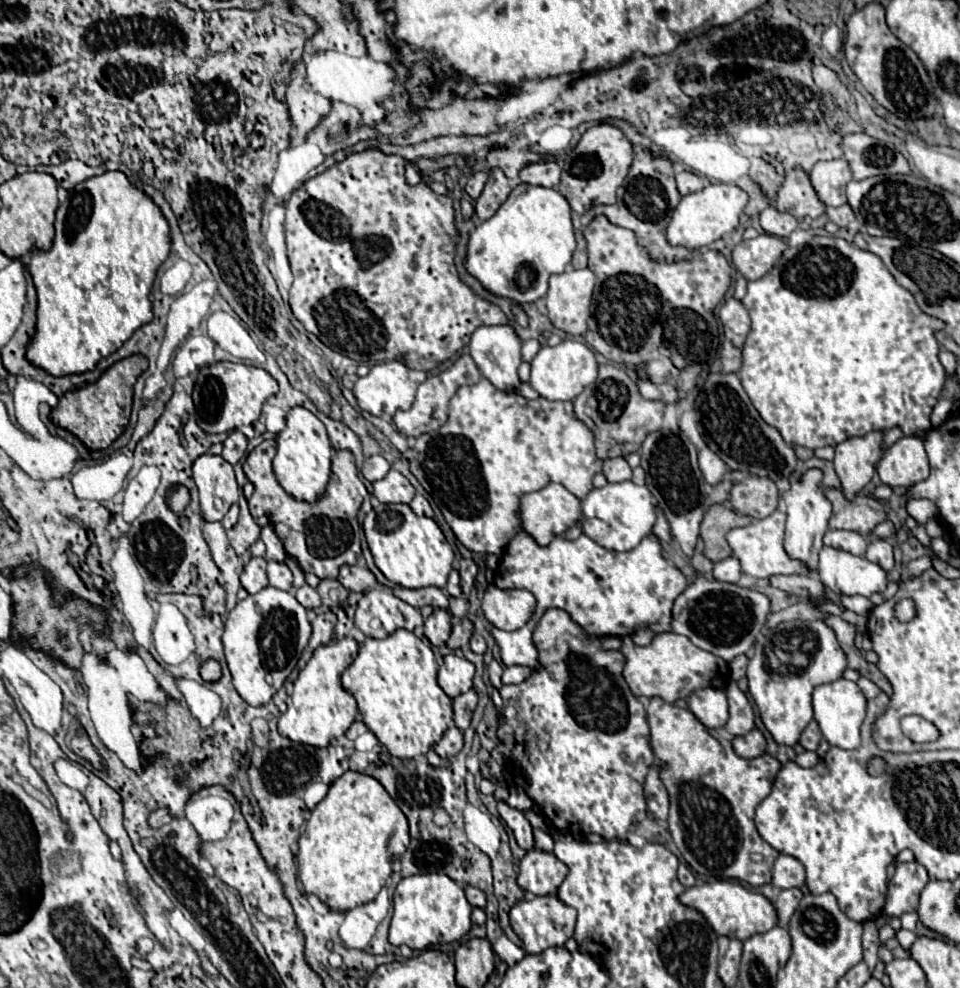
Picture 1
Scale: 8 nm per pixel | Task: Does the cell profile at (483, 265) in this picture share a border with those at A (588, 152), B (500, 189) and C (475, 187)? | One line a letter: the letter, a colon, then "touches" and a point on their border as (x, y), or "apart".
A: touches (565, 198)
B: touches (498, 207)
C: apart

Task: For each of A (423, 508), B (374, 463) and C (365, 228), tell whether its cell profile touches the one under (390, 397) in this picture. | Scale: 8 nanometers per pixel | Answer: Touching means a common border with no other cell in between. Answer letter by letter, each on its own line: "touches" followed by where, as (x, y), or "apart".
A: apart
B: apart
C: touches (393, 359)

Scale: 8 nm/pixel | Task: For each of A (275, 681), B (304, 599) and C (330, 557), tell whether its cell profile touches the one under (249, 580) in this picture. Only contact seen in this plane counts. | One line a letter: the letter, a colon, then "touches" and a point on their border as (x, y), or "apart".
A: touches (259, 591)
B: apart
C: apart

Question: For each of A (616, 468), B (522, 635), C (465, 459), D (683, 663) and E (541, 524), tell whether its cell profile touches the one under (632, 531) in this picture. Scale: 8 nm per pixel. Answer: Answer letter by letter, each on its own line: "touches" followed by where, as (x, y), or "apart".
A: touches (619, 481)
B: touches (613, 549)
C: touches (587, 493)
D: apart
E: touches (581, 511)

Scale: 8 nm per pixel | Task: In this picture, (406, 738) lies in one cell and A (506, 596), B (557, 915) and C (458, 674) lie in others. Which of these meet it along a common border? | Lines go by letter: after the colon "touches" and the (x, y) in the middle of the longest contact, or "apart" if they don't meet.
A: apart
B: apart
C: touches (442, 688)

